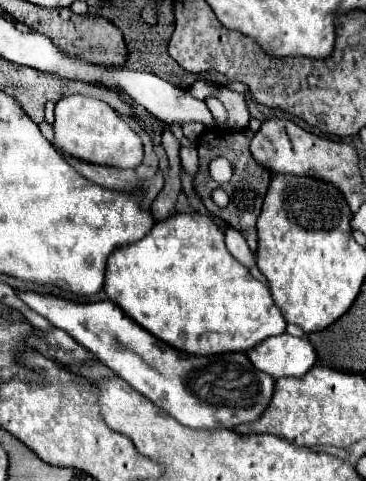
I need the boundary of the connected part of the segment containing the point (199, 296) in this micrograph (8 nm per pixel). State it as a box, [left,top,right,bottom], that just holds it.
[103,213,287,355]

